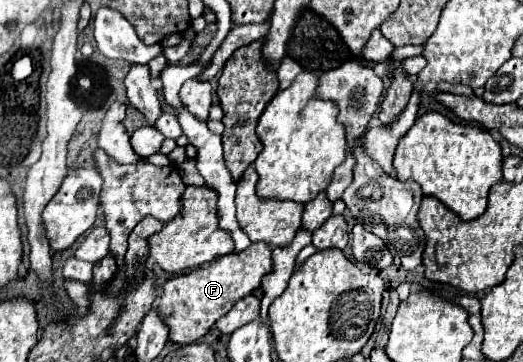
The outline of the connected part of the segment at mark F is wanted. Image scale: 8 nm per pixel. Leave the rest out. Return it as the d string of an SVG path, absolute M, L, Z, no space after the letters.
M263 241L251 243L245 251L217 257L209 265L169 279L157 299L157 309L169 327L169 341L181 345L195 343L211 329L217 319L221 319L235 305L235 301L259 289L263 277L273 271L271 251L273 249L263 245Z

